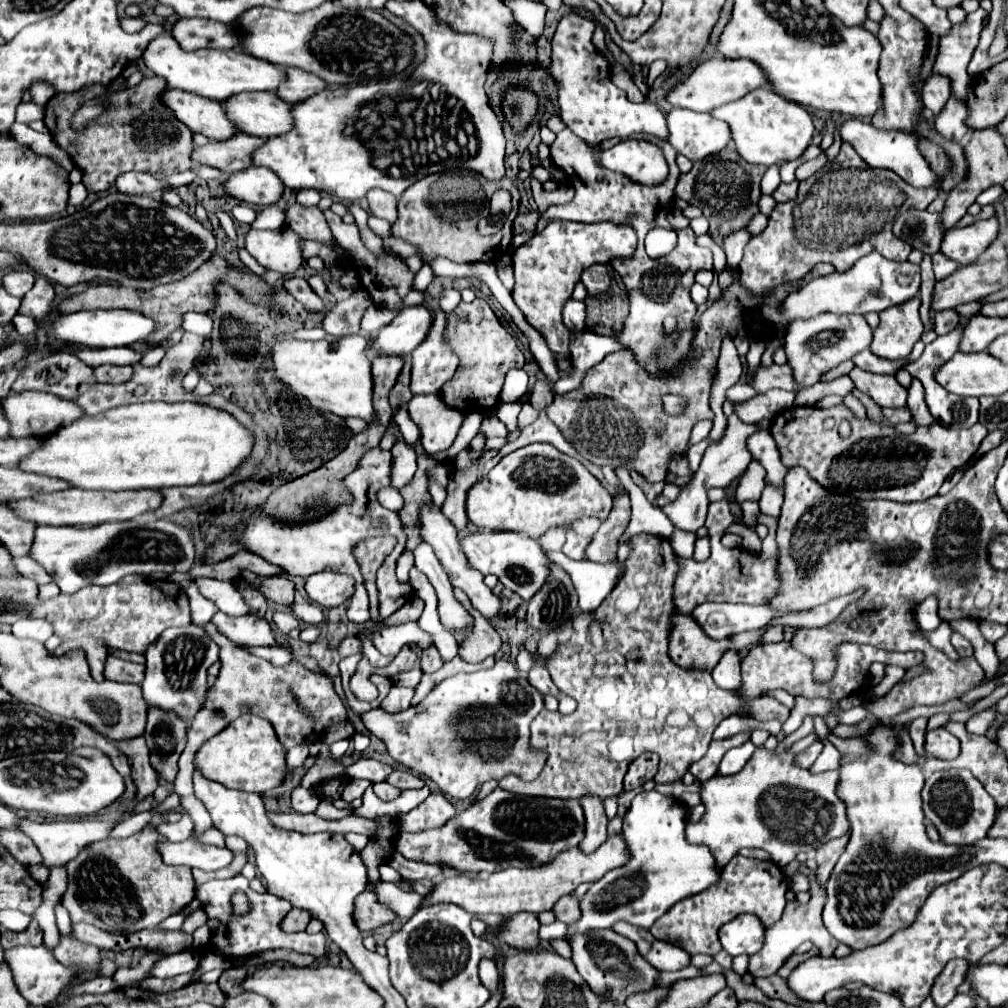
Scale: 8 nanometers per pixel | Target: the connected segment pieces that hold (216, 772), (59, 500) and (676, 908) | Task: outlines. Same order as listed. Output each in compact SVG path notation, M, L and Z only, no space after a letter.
M240 715L234 723L230 723L224 731L220 731L216 737L208 739L196 759L194 765L204 771L204 777L218 781L226 785L228 789L244 789L244 791L256 791L266 793L274 787L278 787L286 777L286 749L276 737L276 731L268 719L262 719L258 715Z
M68 489L68 491L54 491L54 493L38 493L32 499L20 499L10 503L10 507L24 515L24 519L32 519L42 525L74 525L74 527L88 527L100 525L106 521L128 521L142 513L154 511L162 505L164 495L154 489L138 489L138 491L84 491L84 489Z
M736 855L720 871L720 883L674 903L662 917L656 919L656 923L650 927L650 933L656 939L670 941L682 947L690 955L694 953L714 955L720 951L718 929L724 923L732 921L742 913L752 913L762 921L764 927L770 927L772 923L776 923L776 919L782 917L786 905L784 897L786 891L788 891L788 881L776 863Z

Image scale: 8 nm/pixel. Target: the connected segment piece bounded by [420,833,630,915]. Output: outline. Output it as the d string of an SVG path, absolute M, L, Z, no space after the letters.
M608 835L606 841L592 853L584 853L582 849L574 847L570 851L560 853L552 863L544 867L534 869L504 869L490 875L470 875L470 873L458 873L454 877L436 879L432 891L422 899L420 907L434 905L434 903L454 903L466 909L472 915L484 915L484 913L502 913L502 915L514 915L516 911L530 911L530 913L542 913L550 911L554 903L570 895L580 883L592 883L606 875L608 871L622 867L630 861L628 847L624 841L624 835Z

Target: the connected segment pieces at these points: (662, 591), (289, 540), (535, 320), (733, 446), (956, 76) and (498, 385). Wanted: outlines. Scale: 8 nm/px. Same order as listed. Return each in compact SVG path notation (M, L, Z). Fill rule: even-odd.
M640 533L632 539L632 553L626 561L626 571L620 583L594 613L576 615L574 635L566 643L558 645L546 663L556 687L578 701L576 711L572 715L558 717L556 721L546 709L537 715L532 721L530 747L548 753L546 765L534 781L522 781L518 775L502 777L500 787L504 791L560 799L580 799L584 791L592 791L594 795L606 799L608 795L618 795L622 791L622 779L628 765L644 751L654 751L660 757L656 783L680 779L688 767L708 751L716 725L738 711L738 695L716 687L710 673L682 669L668 657L670 615L674 611L672 587L676 571L676 555L668 539L650 533Z
M376 447L368 451L368 455L364 455L364 459L358 463L356 471L350 473L348 479L344 479L344 485L348 487L348 491L352 491L352 497L354 497L352 505L338 507L334 513L314 523L298 525L298 527L286 527L268 517L260 517L260 519L252 517L240 541L252 553L258 553L266 561L280 565L288 575L308 577L318 571L340 571L340 573L354 575L356 593L354 593L354 601L350 601L348 605L348 619L356 625L372 625L370 613L368 613L368 593L364 589L360 565L354 557L354 547L358 541L366 537L376 537L376 535L394 535L400 541L400 545L406 547L406 533L402 529L398 513L384 509L376 497L376 493L382 487L390 485L390 475L392 475L392 453Z
M550 221L528 243L520 245L514 255L514 289L512 299L524 313L526 321L546 339L556 355L570 355L570 331L562 323L564 301L570 299L574 285L586 267L594 263L610 263L612 259L632 257L636 251L636 231L630 223L576 223L576 221Z
M735 412L730 415L728 418L728 427L726 427L724 435L722 435L722 439L708 445L708 449L704 453L704 459L700 463L700 469L692 475L690 483L682 487L678 499L672 501L672 503L668 503L664 507L664 513L674 523L674 527L684 529L684 531L698 531L704 525L708 503L710 503L708 501L708 491L714 489L714 487L728 487L734 479L738 479L744 473L744 469L752 461L752 455L750 455L750 451L746 447L746 439L752 433L760 431L760 429L762 427L756 425L756 423L742 423ZM688 527L692 527L692 529L688 529Z
M980 7L978 11L968 15L964 25L954 25L950 33L940 37L940 47L938 47L934 67L936 71L952 79L952 91L962 101L966 95L966 85L970 81L970 75L966 69L970 63L972 51L976 49L976 43L980 39L978 35L986 25L986 17L988 17L986 11Z
M474 299L472 303L462 301L452 313L446 315L446 321L446 341L460 357L460 365L454 377L440 389L440 397L462 413L486 411L498 403L506 373L514 367L524 367L524 355L518 349L516 337L502 327L484 299Z

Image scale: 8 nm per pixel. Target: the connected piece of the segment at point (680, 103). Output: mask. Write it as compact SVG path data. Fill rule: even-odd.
M718 55L710 61L704 61L684 83L676 85L668 93L668 101L674 107L710 113L712 109L716 109L720 105L742 99L744 95L748 95L750 91L754 91L758 87L770 87L766 73L758 67L758 63L752 63L750 59L724 59L722 55Z

